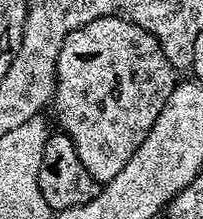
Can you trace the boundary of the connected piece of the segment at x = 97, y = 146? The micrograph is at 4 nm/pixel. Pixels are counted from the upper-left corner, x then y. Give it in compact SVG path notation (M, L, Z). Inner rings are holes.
M104 16L98 20L87 22L87 26L75 30L71 34L67 34L67 38L59 50L59 58L57 59L57 89L53 92L51 113L53 112L54 118L57 119L56 127L69 136L71 142L75 144L75 150L79 154L79 162L83 162L83 166L87 166L87 174L91 174L91 178L95 178L98 184L104 186L111 178L115 178L115 174L119 174L119 170L123 170L123 166L127 166L127 162L131 162L135 150L139 150L139 146L147 138L151 126L155 126L155 118L159 118L163 106L167 106L167 98L171 98L173 87L178 82L178 73L167 58L167 54L163 54L159 42L153 35L147 30L135 26L129 20L124 20L118 16Z

